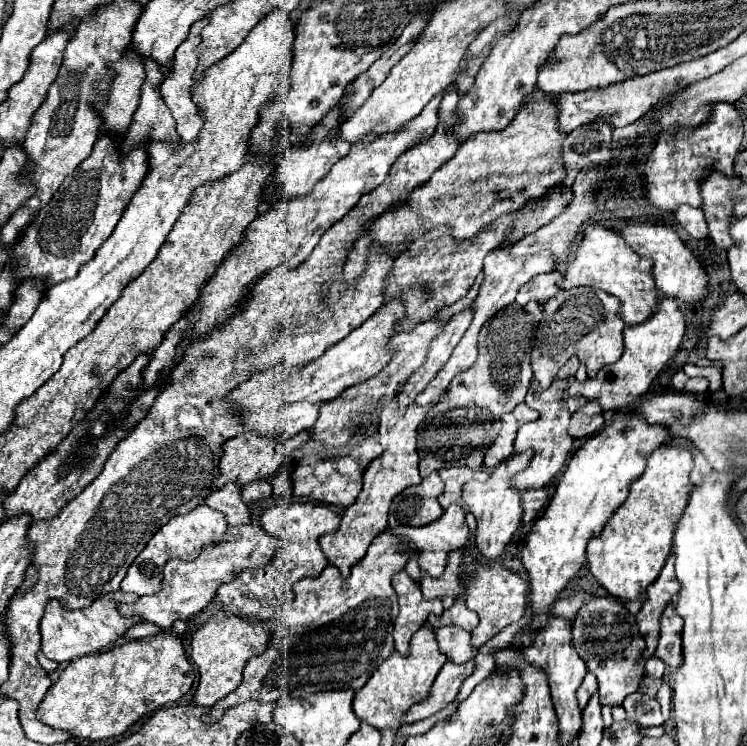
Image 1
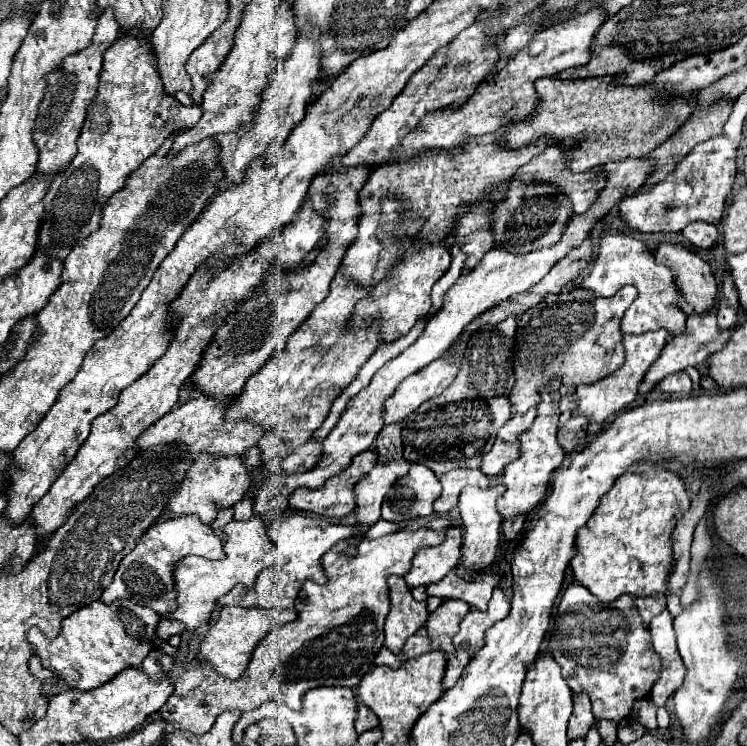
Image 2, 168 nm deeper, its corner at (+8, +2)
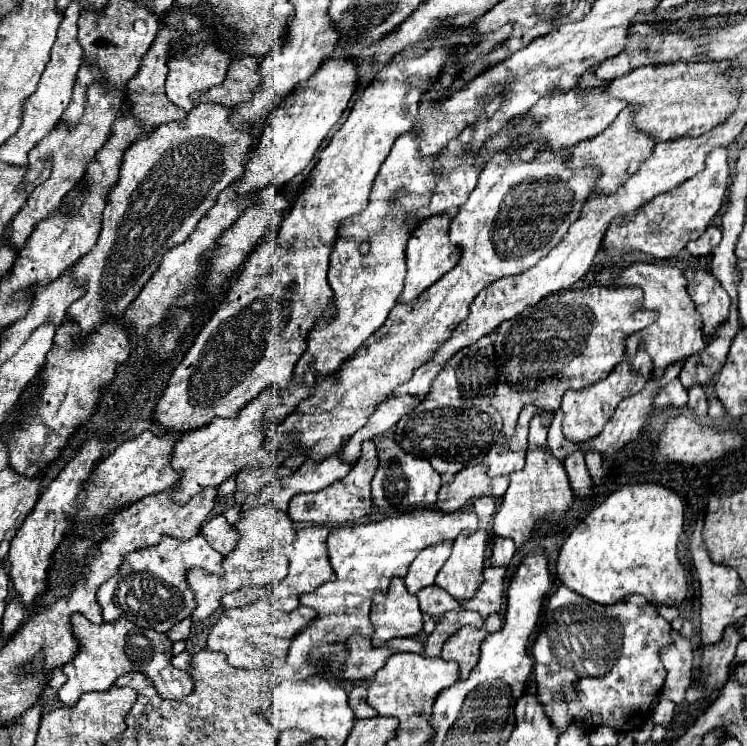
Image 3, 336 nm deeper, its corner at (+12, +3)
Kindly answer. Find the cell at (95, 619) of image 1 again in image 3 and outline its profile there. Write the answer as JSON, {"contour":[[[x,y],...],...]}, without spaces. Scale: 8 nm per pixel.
{"contour":[[[76,614],[72,616],[72,622],[74,636],[80,642],[80,650],[72,662],[62,666],[62,672],[68,676],[68,682],[58,690],[58,698],[64,706],[74,706],[78,698],[86,692],[110,690],[116,678],[126,672],[142,672],[144,676],[148,676],[154,682],[158,696],[166,700],[180,700],[194,690],[192,678],[172,666],[172,642],[166,634],[138,628],[128,620],[92,624],[84,616]]]}

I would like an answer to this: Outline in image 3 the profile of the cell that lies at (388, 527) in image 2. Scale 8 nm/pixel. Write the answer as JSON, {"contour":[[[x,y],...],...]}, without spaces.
{"contour":[[[306,526],[306,528],[300,528],[296,532],[296,540],[286,546],[286,556],[290,560],[290,572],[286,576],[286,580],[282,580],[282,584],[278,584],[276,588],[272,586],[264,586],[264,588],[240,588],[232,594],[226,594],[222,598],[222,606],[224,608],[242,608],[246,604],[254,604],[258,602],[260,598],[268,598],[276,604],[280,604],[280,608],[284,612],[292,612],[296,606],[300,606],[300,594],[306,594],[306,592],[314,592],[318,586],[322,586],[324,582],[328,582],[332,576],[334,576],[334,570],[330,566],[330,560],[328,560],[328,548],[326,548],[326,538],[328,538],[328,528],[326,526]]]}

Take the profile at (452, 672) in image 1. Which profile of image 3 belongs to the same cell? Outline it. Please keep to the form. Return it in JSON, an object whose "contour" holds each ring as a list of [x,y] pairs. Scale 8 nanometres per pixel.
{"contour":[[[492,614],[481,628],[466,625],[456,632],[442,648],[442,658],[454,658],[460,666],[460,680],[466,680],[470,670],[480,660],[480,644],[492,632],[502,628],[502,620],[498,614]]]}

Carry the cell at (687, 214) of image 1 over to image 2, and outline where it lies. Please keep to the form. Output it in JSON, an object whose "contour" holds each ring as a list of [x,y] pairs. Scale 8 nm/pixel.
{"contour":[[[692,221],[682,229],[682,235],[696,247],[712,247],[718,241],[718,225],[706,221]]]}

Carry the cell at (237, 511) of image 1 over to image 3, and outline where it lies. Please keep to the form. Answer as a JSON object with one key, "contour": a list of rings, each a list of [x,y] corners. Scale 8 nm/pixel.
{"contour":[[[214,516],[204,528],[202,528],[202,536],[208,540],[208,544],[212,548],[216,548],[216,552],[220,552],[222,556],[230,554],[238,540],[240,534],[236,532],[236,528],[232,528],[224,516]]]}

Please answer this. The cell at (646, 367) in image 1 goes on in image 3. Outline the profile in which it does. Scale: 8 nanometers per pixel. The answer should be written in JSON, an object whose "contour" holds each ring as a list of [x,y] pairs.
{"contour":[[[644,348],[638,350],[638,354],[634,356],[632,364],[618,364],[604,380],[596,382],[594,386],[588,386],[580,392],[568,390],[562,398],[562,432],[570,442],[588,442],[590,438],[598,436],[602,432],[602,428],[606,426],[606,422],[612,418],[612,412],[616,410],[616,406],[632,396],[634,392],[640,392],[640,388],[644,388],[644,384],[650,378],[650,370],[652,370],[652,360],[648,360],[648,354],[644,352]]]}

